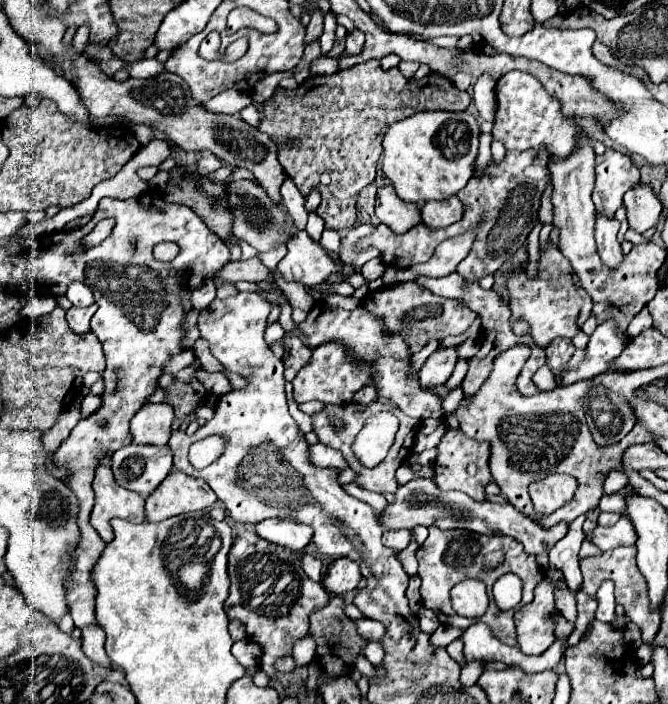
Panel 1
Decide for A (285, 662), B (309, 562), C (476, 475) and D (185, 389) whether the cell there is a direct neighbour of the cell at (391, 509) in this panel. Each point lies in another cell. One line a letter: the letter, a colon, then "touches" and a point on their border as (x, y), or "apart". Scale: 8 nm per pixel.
A: apart
B: apart
C: touches (456, 490)
D: apart

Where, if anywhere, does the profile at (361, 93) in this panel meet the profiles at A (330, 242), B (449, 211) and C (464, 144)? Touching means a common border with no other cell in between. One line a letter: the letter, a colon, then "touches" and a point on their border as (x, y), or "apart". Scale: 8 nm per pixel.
A: touches (334, 230)
B: apart
C: touches (410, 116)

